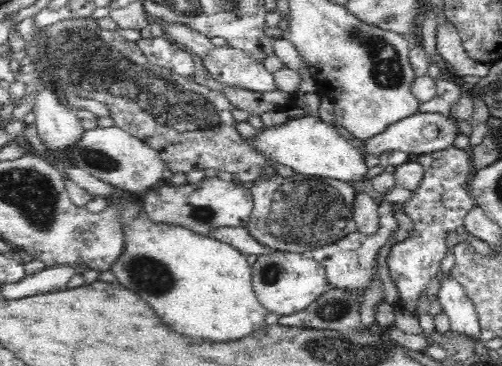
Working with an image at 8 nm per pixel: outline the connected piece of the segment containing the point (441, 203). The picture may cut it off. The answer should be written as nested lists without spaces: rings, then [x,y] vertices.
[[[452,144],[444,150],[431,152],[431,156],[433,161],[425,170],[420,186],[412,192],[409,201],[401,204],[402,212],[413,221],[412,237],[392,245],[387,256],[390,278],[399,294],[397,304],[405,306],[415,316],[418,316],[415,306],[421,290],[434,276],[444,272],[449,249],[446,234],[462,226],[468,211],[476,205],[468,188],[472,167],[470,149],[459,149]]]

